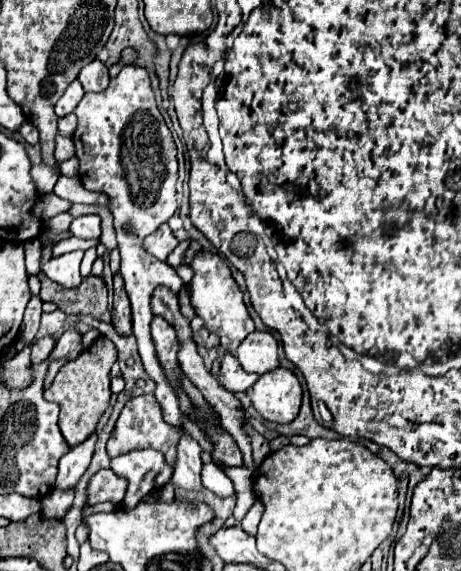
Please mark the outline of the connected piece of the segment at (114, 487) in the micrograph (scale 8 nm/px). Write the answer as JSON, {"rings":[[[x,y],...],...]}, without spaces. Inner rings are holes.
{"rings":[[[99,470],[87,484],[87,504],[99,504],[99,502],[111,502],[119,504],[125,496],[127,480],[119,478],[113,470]]]}

